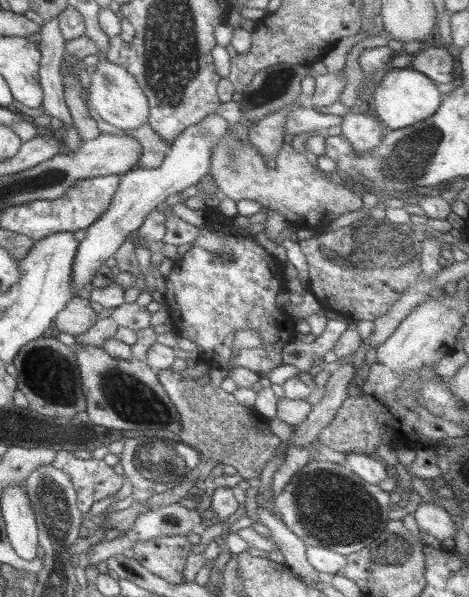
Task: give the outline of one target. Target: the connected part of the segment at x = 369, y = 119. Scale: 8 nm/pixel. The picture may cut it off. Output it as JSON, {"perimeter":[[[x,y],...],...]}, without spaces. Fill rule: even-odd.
{"perimeter":[[[369,110],[347,113],[341,117],[341,135],[357,155],[370,152],[382,140],[383,124]]]}

